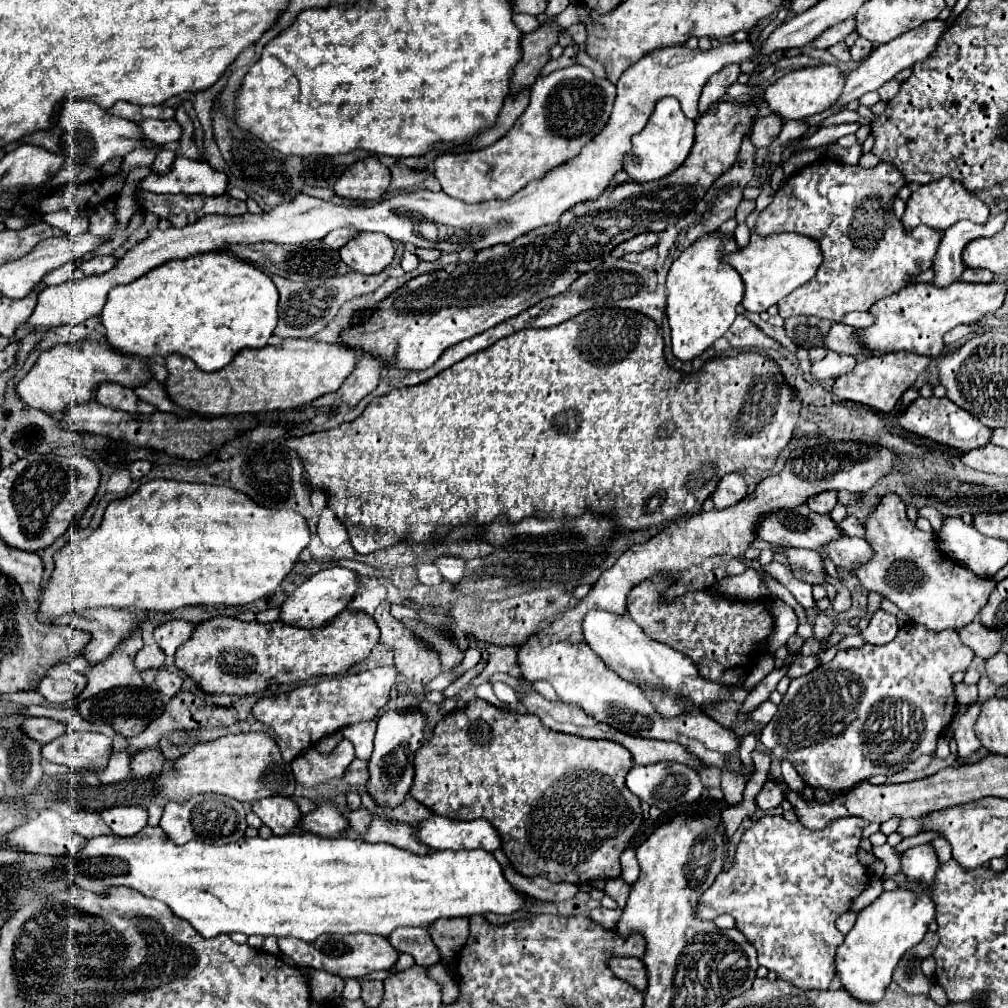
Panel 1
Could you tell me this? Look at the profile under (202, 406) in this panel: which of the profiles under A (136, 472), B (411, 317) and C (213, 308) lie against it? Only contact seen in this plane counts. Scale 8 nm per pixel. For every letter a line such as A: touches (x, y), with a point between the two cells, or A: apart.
A: apart
B: touches (347, 346)
C: touches (218, 369)

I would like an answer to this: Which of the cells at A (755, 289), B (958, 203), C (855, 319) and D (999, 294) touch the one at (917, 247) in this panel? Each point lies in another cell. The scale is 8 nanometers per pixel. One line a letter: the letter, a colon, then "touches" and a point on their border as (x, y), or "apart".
A: touches (803, 235)
B: touches (919, 225)
C: touches (853, 311)
D: touches (889, 295)

